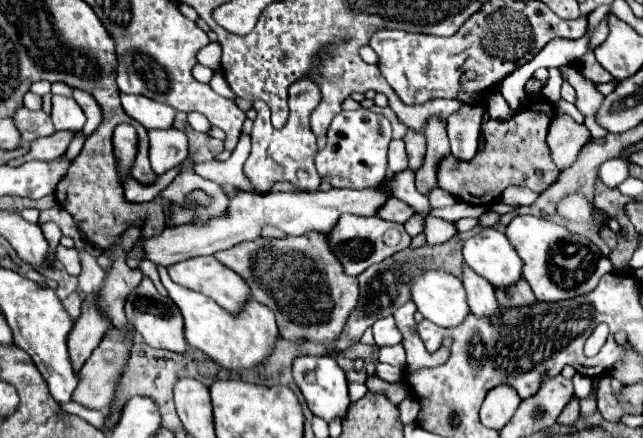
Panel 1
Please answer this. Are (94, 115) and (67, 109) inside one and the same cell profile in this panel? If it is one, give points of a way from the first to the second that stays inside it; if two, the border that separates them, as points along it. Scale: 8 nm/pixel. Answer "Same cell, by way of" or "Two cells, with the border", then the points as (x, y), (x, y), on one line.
Two cells, with the border (72, 96), (76, 103), (81, 106), (81, 110), (87, 117), (81, 132)

